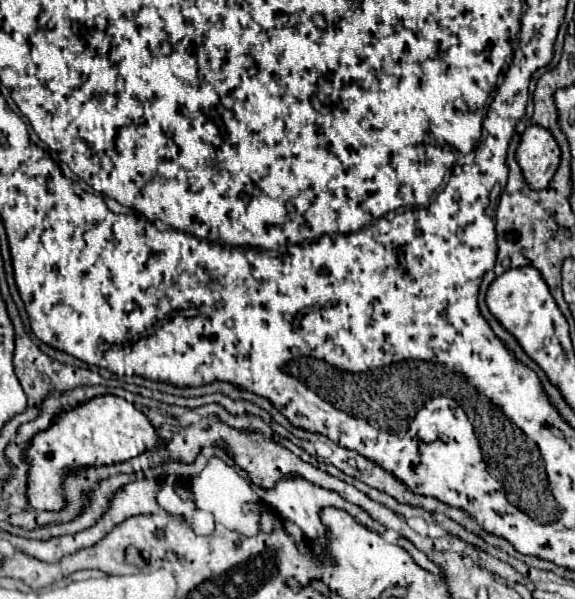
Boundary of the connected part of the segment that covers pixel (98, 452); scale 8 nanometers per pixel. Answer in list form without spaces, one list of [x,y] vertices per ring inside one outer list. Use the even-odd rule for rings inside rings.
[[[94,397],[94,401],[84,401],[74,409],[66,409],[66,413],[58,413],[58,417],[54,417],[46,433],[36,433],[34,441],[30,441],[26,449],[28,505],[40,511],[58,511],[64,507],[60,485],[66,471],[86,465],[122,463],[154,447],[156,441],[154,427],[146,415],[136,405],[122,401],[122,397]]]

